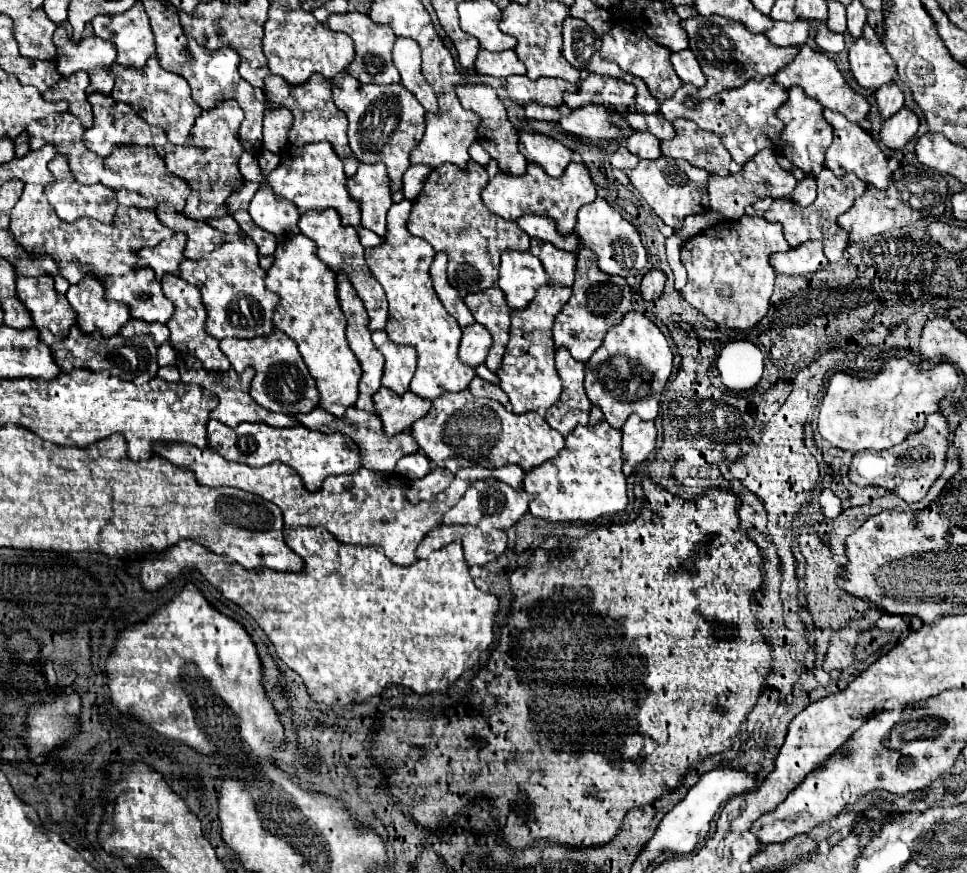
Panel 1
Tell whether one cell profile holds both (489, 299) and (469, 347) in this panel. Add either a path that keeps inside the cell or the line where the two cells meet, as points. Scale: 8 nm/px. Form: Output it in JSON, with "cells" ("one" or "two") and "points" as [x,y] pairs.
{"cells":"two","points":[[475,321],[484,326],[492,337],[492,345],[489,347],[485,363]]}

